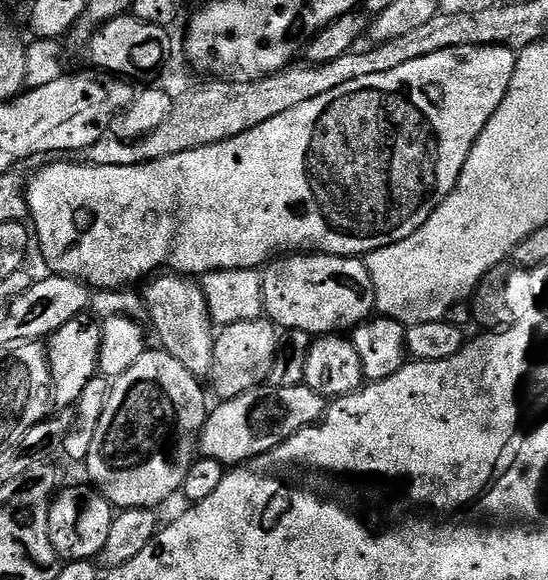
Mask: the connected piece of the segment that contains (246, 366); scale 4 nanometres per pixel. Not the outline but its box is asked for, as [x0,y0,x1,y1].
[208,316,278,399]

